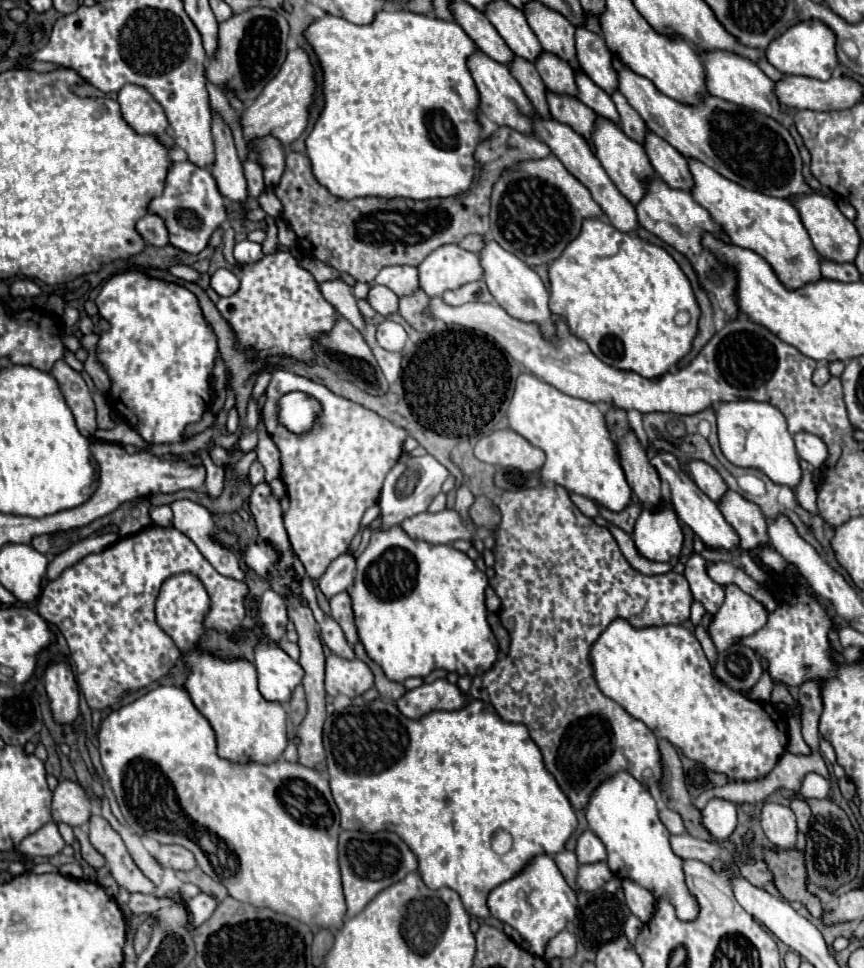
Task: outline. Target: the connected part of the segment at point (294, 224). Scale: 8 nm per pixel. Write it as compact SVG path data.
M500 127L490 135L490 141L482 141L476 151L476 177L470 185L470 189L464 195L458 197L446 197L446 199L428 199L428 201L412 201L412 199L380 199L380 197L356 197L356 199L338 199L334 197L324 185L320 185L310 169L310 159L306 153L288 153L286 155L286 171L274 189L276 197L282 201L282 219L290 223L290 229L298 235L302 235L302 247L316 257L318 261L334 267L340 273L352 275L356 281L372 283L380 269L390 265L412 265L418 267L434 249L446 245L446 243L460 243L466 235L478 233L488 235L488 213L490 213L490 193L494 187L494 181L498 181L498 173L502 169L510 169L514 161L532 161L538 157L548 157L550 147L536 137L522 135L510 127Z

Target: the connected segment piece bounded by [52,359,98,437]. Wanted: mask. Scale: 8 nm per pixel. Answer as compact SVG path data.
M56 361L52 375L56 377L68 407L74 413L78 431L84 437L94 437L94 433L98 431L96 427L96 405L94 399L90 395L90 389L84 381L84 377L80 373L76 373L70 365L66 365L66 361Z

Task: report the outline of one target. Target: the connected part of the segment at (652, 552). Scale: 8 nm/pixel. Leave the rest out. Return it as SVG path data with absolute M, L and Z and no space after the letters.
M664 505L654 513L644 509L636 521L632 539L638 553L648 561L670 561L674 555L680 555L682 549L682 529L676 513Z

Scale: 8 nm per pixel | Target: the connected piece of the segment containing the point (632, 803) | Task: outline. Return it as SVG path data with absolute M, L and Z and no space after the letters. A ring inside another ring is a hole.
M622 771L602 781L602 785L590 795L586 819L590 829L606 845L606 861L614 875L642 885L654 893L656 899L670 897L680 921L694 921L694 917L698 917L698 901L694 901L694 895L686 889L682 859L670 849L670 833L666 833L666 825L658 821L656 801L638 779Z

